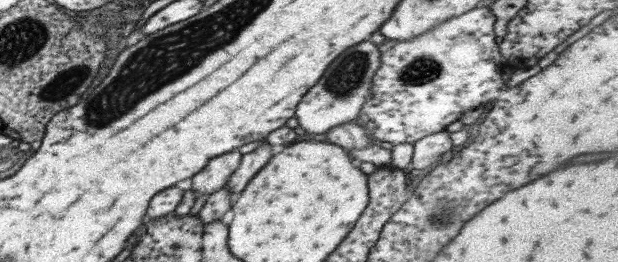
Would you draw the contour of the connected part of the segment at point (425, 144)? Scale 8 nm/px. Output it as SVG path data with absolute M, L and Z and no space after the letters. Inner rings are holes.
M448 130L429 134L413 144L412 168L422 170L441 160L442 154L452 148L452 138Z

